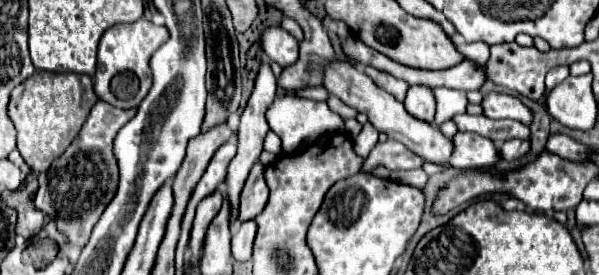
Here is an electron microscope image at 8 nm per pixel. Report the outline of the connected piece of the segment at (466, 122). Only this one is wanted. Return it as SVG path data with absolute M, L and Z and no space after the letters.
M463 113L463 115L455 115L453 121L457 123L459 131L471 131L471 133L477 133L481 137L487 137L497 147L501 147L509 139L515 139L515 137L529 139L529 135L531 135L531 131L529 131L527 125L511 121L511 119L495 121L495 119L487 119L485 115L475 117L475 115Z

